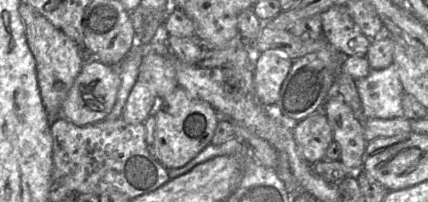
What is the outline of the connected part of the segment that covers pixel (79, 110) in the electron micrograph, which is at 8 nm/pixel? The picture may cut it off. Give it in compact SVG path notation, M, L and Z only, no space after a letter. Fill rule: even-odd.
M98 60L83 63L82 69L71 86L61 106L61 115L75 124L85 126L104 120L113 109L120 87L118 68Z

